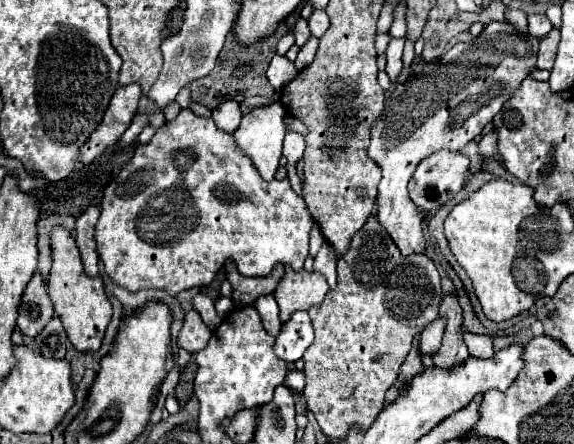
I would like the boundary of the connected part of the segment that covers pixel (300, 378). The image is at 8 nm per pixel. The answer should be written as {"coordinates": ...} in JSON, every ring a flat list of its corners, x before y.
{"coordinates":[[289,371,285,381,283,381,283,385,293,389,293,391,303,391,303,387,305,387,305,375,301,371]]}

